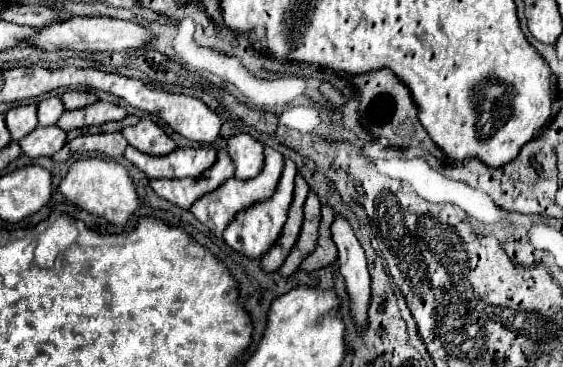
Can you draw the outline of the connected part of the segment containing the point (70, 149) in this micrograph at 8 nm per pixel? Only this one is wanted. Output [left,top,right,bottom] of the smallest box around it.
[52,132,128,162]

